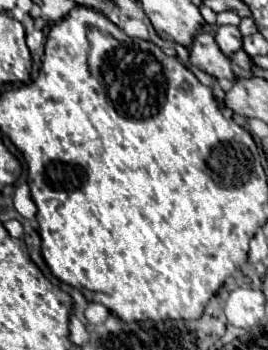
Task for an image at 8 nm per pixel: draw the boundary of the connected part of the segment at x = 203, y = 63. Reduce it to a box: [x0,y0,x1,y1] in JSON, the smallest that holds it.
[189,31,235,79]

